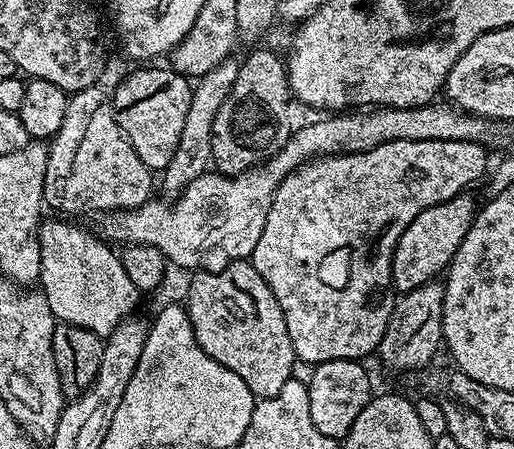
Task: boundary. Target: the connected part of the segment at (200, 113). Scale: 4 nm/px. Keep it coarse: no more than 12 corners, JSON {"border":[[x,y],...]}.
{"border":[[241,59],[195,79],[182,136],[158,186],[175,198],[209,173],[214,119]]}

